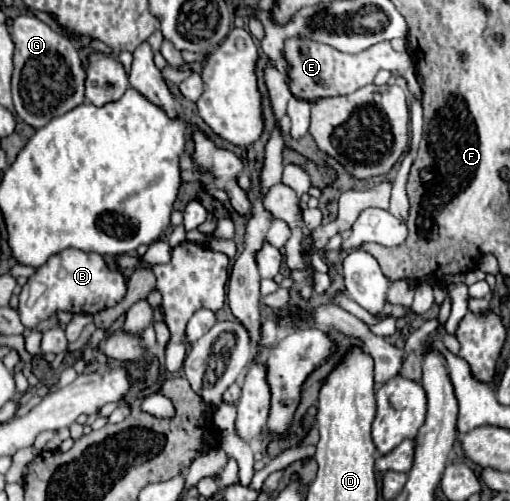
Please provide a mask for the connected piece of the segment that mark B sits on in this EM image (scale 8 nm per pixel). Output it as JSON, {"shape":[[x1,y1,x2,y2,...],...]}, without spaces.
{"shape":[[73,248,63,250,61,254,49,258,47,264,37,268,33,280,45,284,45,292,37,298,37,302,33,306,25,304,27,286,19,294,17,310,21,316,21,324,25,328,35,328,41,320,45,320,47,316,51,316,57,310,65,310,65,312,73,312,73,314,97,314,103,308,111,308,111,306,119,304,127,292,125,276,119,270,109,270,103,256,87,254,83,250,73,250]]}

